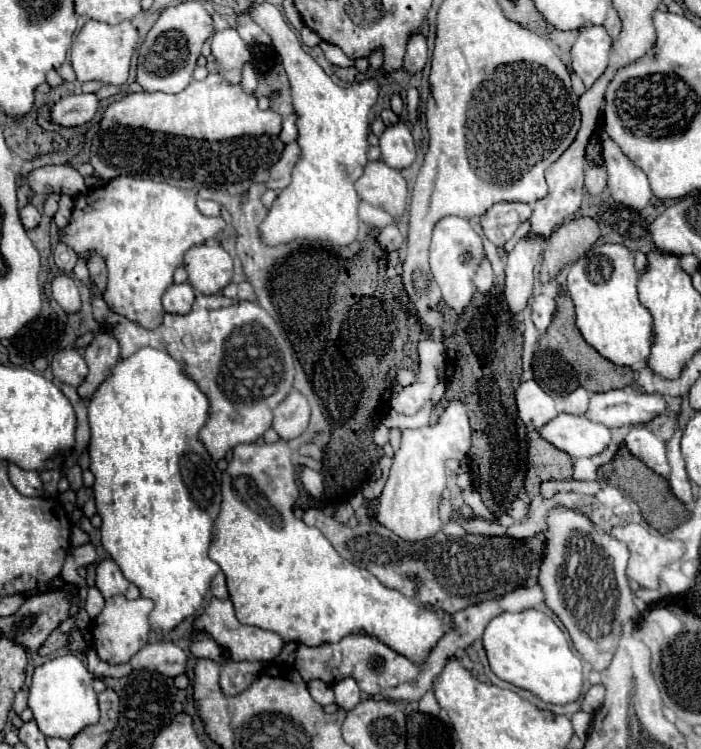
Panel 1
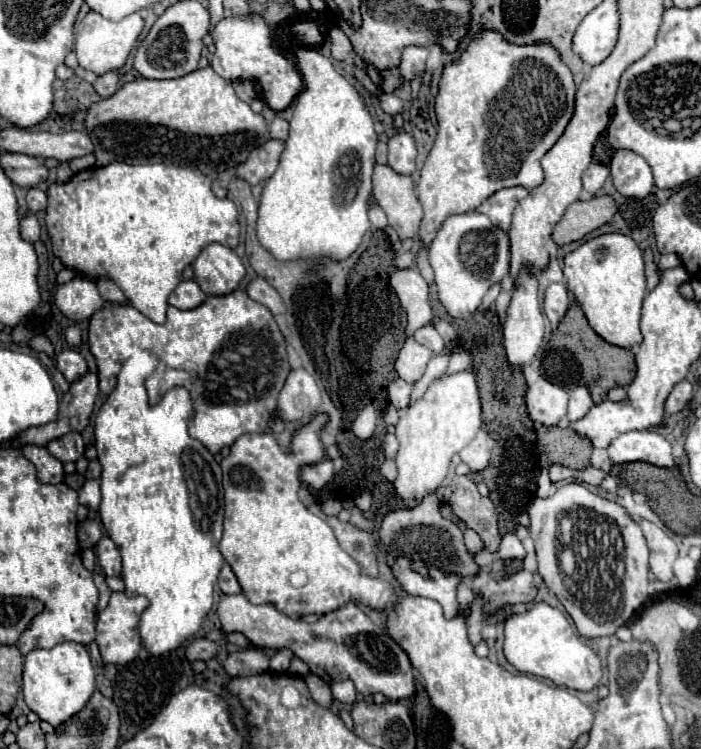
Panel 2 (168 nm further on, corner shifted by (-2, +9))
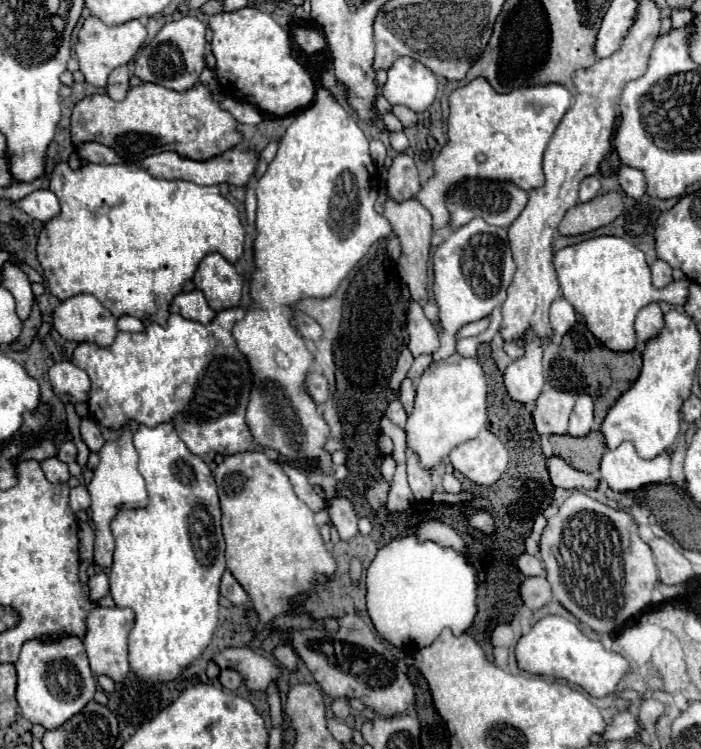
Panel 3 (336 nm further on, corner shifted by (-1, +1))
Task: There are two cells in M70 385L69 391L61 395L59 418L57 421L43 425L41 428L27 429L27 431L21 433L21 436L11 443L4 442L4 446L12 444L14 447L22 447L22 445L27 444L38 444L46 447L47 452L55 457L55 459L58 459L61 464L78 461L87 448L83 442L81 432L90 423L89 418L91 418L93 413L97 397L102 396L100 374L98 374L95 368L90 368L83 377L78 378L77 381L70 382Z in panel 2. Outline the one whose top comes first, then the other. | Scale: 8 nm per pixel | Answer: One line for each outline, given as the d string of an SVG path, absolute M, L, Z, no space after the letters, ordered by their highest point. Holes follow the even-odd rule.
M90 368L83 377L70 382L69 391L61 395L59 418L53 423L43 425L41 428L27 429L14 441L4 442L4 446L12 444L22 447L27 444L47 445L49 441L72 433L82 432L88 423L95 407L97 397L102 396L100 389L100 374L95 368Z
M73 431L58 439L53 439L53 441L49 441L44 447L46 447L47 452L55 457L55 459L58 459L61 464L78 461L87 448L83 442L81 432L78 431Z

